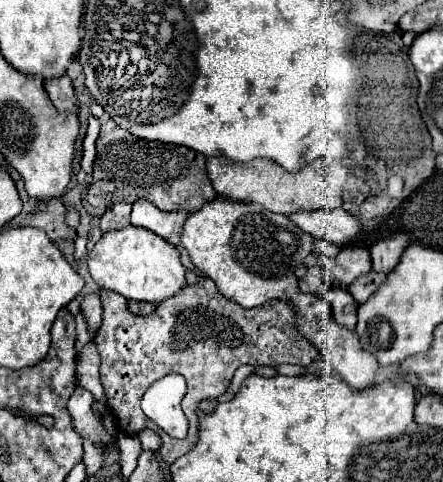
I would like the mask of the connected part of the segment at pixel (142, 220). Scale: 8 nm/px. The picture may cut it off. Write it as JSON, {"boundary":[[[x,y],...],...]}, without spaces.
{"boundary":[[[139,200],[133,204],[133,212],[131,212],[131,224],[147,228],[151,232],[155,232],[157,236],[165,238],[169,244],[177,246],[181,252],[181,262],[185,268],[191,268],[191,260],[187,250],[181,246],[179,238],[181,238],[181,230],[183,224],[187,220],[189,212],[187,210],[173,210],[173,212],[161,212],[157,206],[153,206],[147,200]]]}

